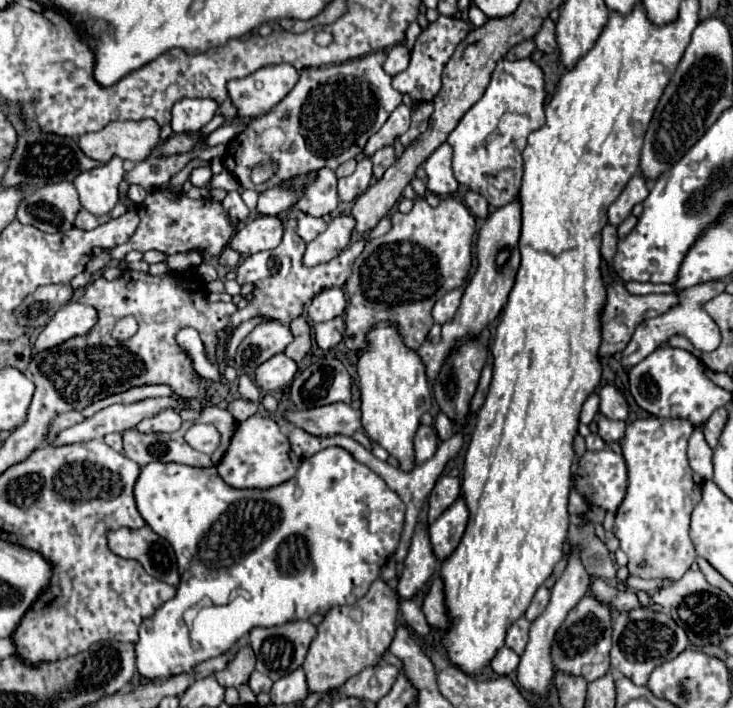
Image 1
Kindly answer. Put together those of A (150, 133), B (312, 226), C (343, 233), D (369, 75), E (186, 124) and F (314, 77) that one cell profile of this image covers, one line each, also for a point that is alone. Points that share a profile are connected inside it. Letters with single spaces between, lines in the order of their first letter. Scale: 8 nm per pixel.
A
B
C
D F
E

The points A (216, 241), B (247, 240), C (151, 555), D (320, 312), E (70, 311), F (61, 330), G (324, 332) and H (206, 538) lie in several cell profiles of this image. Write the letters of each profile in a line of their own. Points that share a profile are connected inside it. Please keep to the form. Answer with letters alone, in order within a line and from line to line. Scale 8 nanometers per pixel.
A
B
C
D
E F
G
H

